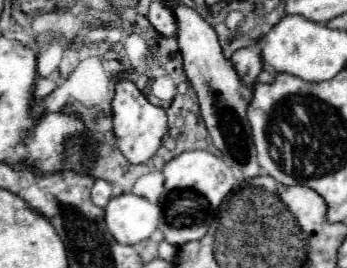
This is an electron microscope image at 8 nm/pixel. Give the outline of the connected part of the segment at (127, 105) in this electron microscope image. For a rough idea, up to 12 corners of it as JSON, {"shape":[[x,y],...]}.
{"shape":[[128,80],[116,84],[112,124],[132,164],[156,154],[166,114]]}

